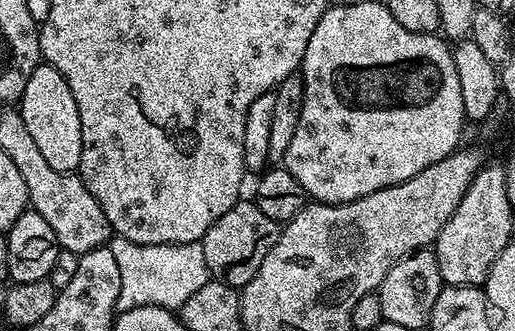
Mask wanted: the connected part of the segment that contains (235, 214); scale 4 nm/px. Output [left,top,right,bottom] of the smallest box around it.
[202,199,281,290]

